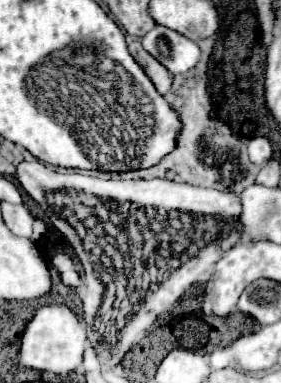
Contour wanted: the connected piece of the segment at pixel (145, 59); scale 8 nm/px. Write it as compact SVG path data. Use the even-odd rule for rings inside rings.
M133 41L133 43L129 45L129 53L131 53L131 57L143 67L143 71L147 73L147 77L153 81L155 89L157 89L161 95L165 95L165 93L171 89L171 81L173 81L173 77L169 75L169 71L167 71L157 59L153 59L153 57L141 47L139 41Z

